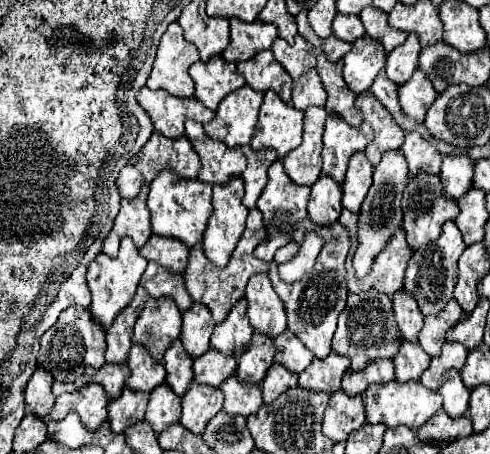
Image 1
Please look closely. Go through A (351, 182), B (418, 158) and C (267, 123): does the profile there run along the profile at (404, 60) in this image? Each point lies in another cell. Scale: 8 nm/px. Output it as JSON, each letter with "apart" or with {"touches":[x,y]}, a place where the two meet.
{"A":"apart","B":"apart","C":"apart"}

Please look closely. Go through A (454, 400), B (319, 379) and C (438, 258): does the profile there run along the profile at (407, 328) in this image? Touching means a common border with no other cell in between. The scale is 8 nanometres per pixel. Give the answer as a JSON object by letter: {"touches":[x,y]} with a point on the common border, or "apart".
{"A":"apart","B":"apart","C":{"touches":[415,300]}}

